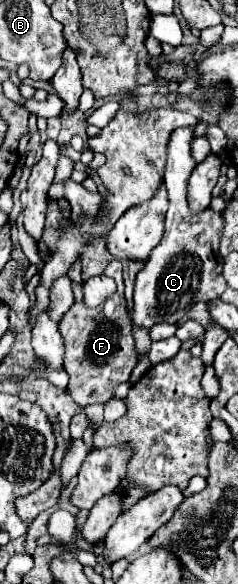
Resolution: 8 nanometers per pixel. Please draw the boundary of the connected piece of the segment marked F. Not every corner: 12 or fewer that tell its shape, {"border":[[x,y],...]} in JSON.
{"border":[[123,291],[59,323],[67,391],[109,401],[137,353]]}

